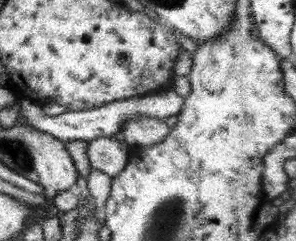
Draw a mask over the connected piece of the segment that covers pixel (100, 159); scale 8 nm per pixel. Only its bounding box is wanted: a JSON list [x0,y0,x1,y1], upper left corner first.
[86,136,132,177]

